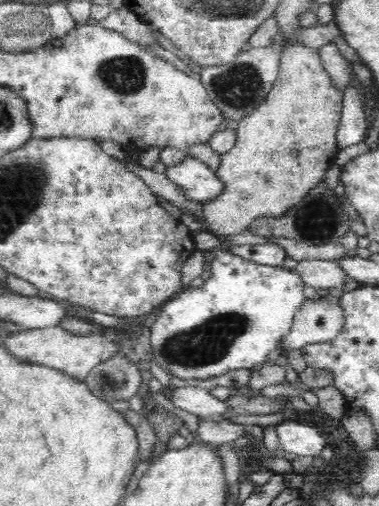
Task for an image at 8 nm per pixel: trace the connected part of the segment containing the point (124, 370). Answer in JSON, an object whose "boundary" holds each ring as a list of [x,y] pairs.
{"boundary":[[[117,354],[96,365],[84,382],[103,401],[129,400],[141,387],[141,370],[127,357]]]}

